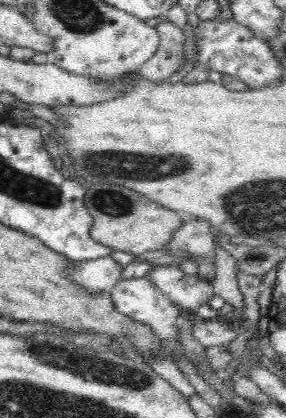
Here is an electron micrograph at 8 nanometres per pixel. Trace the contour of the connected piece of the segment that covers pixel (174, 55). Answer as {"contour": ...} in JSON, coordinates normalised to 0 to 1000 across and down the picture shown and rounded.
{"contour":[[[580,41],[552,62],[563,98],[542,132],[497,158],[490,182],[528,196],[563,196],[594,187],[601,177],[650,163],[650,84],[643,72],[591,53]]]}

